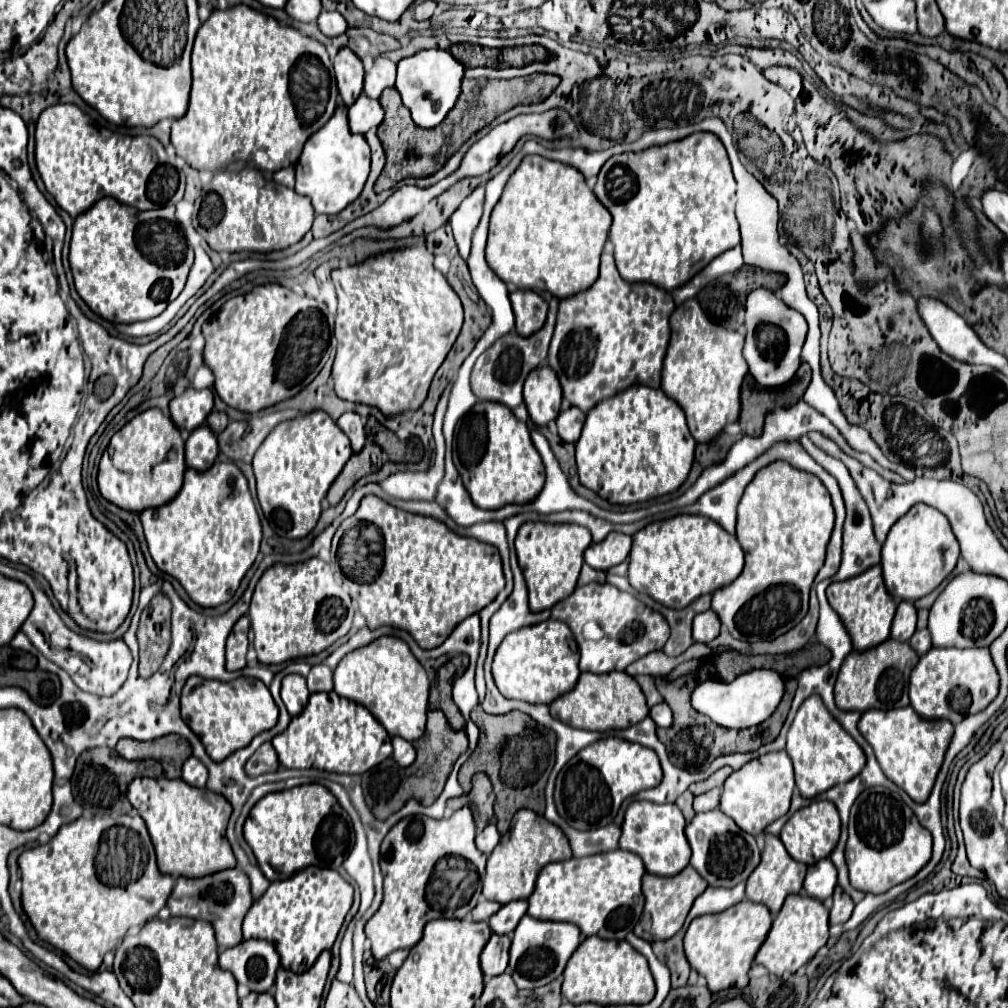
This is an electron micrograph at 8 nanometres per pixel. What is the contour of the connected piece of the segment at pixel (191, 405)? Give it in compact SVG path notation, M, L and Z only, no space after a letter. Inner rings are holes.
M187 388L187 392L173 398L169 404L171 420L183 434L189 434L197 426L201 426L209 416L211 408L213 408L213 392L195 388Z

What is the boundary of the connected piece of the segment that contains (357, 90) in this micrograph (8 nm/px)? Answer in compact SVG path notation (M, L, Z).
M343 48L335 56L333 66L335 66L339 94L341 94L343 102L347 106L351 106L363 90L363 64L349 48Z

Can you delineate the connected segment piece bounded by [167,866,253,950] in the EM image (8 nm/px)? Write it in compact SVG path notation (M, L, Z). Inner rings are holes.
M239 866L221 870L211 876L195 878L195 880L193 878L177 878L175 888L167 900L171 916L187 916L187 918L197 918L197 920L209 922L215 930L219 950L231 948L243 940L241 922L243 922L247 910L251 908L251 904L253 904L253 898L251 898L249 878Z

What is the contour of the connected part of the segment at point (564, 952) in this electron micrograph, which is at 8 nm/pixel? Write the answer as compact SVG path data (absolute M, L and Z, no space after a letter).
M529 914L523 916L519 926L515 928L513 942L511 942L511 960L509 968L513 980L519 988L539 988L553 982L567 966L571 954L581 944L581 932L575 924L569 922L545 922L531 918Z

